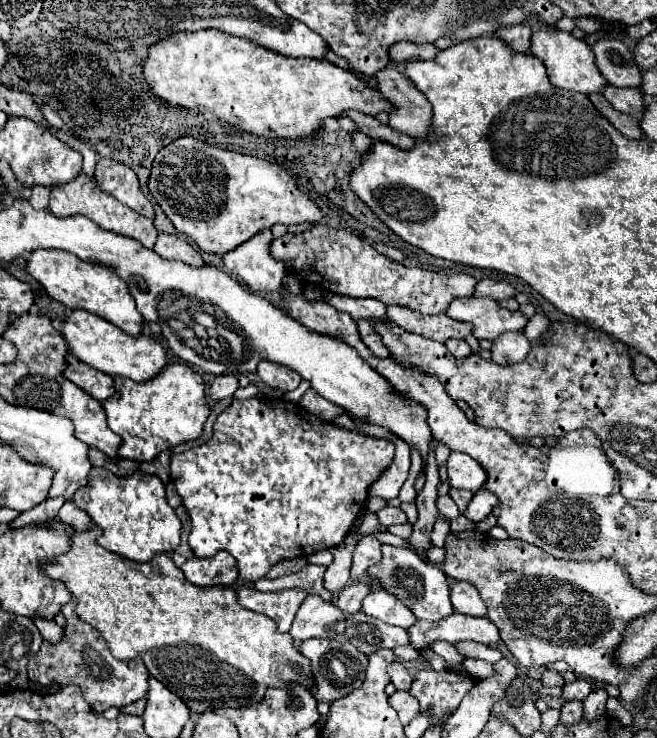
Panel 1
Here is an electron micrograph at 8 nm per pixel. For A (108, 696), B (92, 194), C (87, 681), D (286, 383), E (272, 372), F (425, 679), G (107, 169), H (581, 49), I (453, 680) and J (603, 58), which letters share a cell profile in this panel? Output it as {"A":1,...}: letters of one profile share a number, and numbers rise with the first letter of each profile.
{"A":1,"B":2,"C":1,"D":3,"E":3,"F":4,"G":5,"H":6,"I":4,"J":7}

